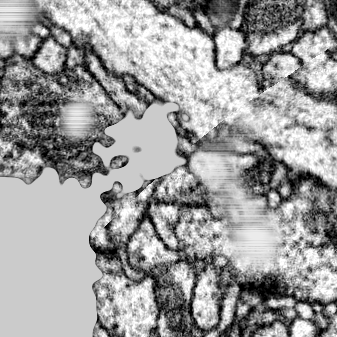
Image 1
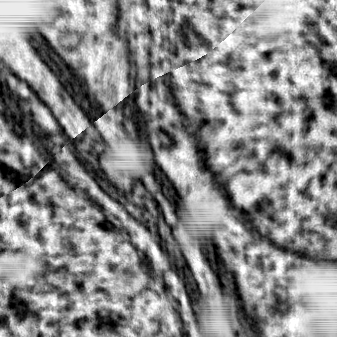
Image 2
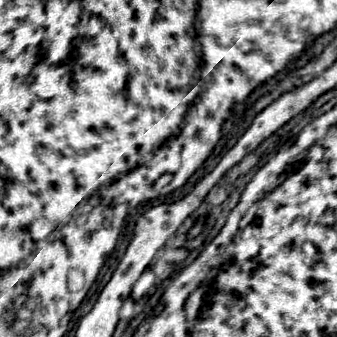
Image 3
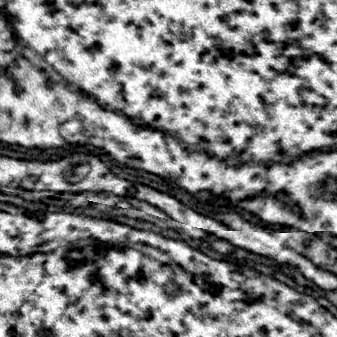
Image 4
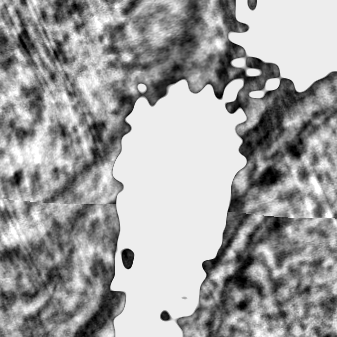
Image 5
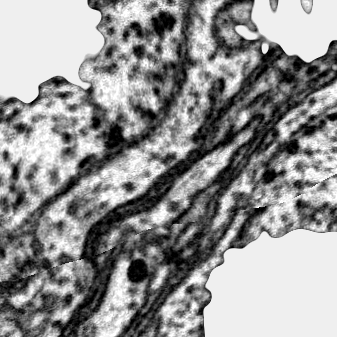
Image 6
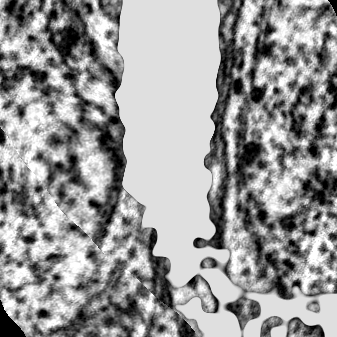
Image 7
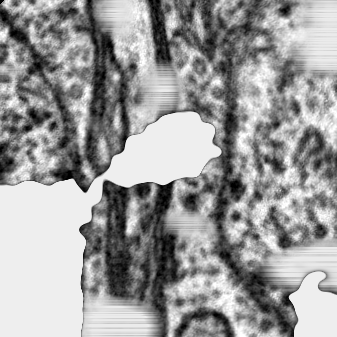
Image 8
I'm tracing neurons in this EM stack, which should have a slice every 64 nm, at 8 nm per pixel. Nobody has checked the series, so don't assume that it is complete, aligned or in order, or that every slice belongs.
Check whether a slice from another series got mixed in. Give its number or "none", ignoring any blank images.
1

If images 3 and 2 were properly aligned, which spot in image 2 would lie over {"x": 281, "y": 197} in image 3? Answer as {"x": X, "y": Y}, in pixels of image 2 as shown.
{"x": 123, "y": 250}

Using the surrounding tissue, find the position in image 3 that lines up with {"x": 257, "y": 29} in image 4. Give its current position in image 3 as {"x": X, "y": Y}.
{"x": 62, "y": 30}

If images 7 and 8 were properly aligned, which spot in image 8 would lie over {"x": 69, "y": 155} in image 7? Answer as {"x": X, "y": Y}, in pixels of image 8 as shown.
{"x": 261, "y": 169}

